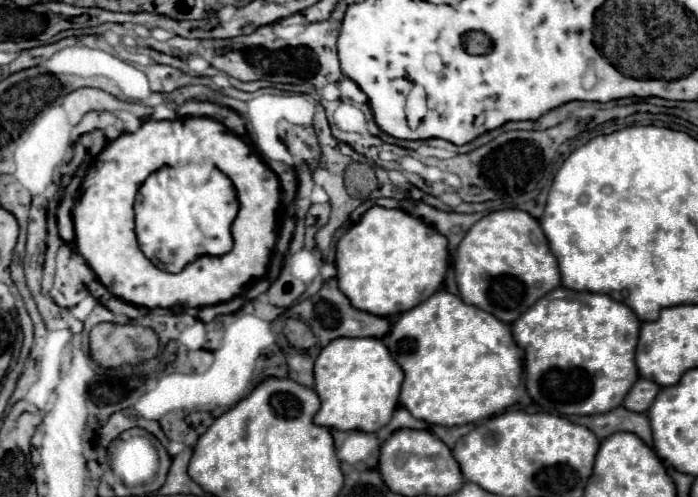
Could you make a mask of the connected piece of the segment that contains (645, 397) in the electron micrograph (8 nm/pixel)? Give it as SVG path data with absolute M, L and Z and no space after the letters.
M639 379L633 387L631 387L631 391L627 393L627 397L625 397L625 409L629 409L629 411L635 411L635 413L645 413L649 407L651 407L651 403L653 403L653 399L657 397L657 393L659 393L659 385L657 383L653 383L653 381L649 381L649 379Z

